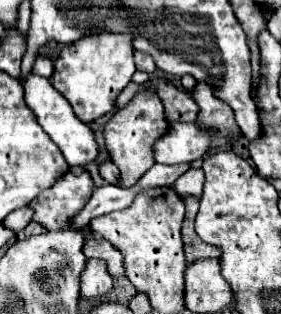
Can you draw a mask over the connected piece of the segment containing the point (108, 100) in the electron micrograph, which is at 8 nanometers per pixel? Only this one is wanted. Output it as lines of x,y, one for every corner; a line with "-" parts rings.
98,32
84,36
74,44
62,46
60,56
54,62
50,82
70,102
74,114
84,124
90,124
96,118
108,114
114,106
116,96
124,90
124,86
136,72
132,40
134,40
132,32

